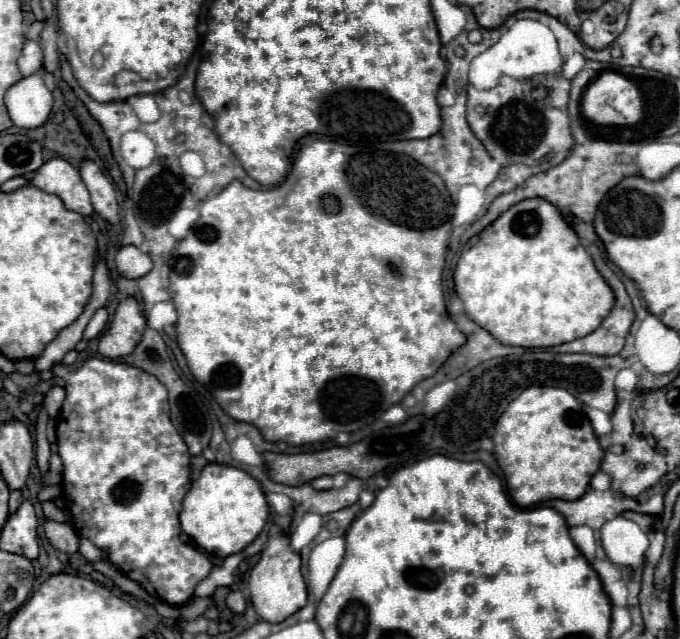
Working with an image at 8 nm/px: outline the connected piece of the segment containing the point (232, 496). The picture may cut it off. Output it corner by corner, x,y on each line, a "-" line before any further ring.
207,464
183,498
179,520
183,532
189,534
203,550
227,558
247,548
259,536
267,516
269,504
255,478
233,466

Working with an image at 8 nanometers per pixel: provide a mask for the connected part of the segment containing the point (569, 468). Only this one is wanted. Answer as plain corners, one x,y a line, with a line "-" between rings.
531,386
499,416
493,434
495,458
507,478
507,490
521,508
543,500
577,500
601,466
603,450
583,406
563,388

